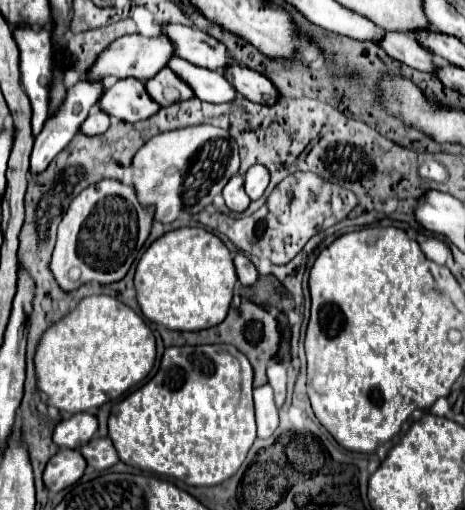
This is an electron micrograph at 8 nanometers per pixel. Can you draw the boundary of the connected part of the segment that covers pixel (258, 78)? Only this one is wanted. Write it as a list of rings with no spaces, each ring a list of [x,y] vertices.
[[[239,64],[229,66],[225,72],[233,76],[235,90],[241,96],[249,98],[251,102],[259,102],[259,104],[273,104],[273,102],[277,102],[279,90],[263,74],[259,74],[255,70],[249,70],[249,68],[243,68]]]

